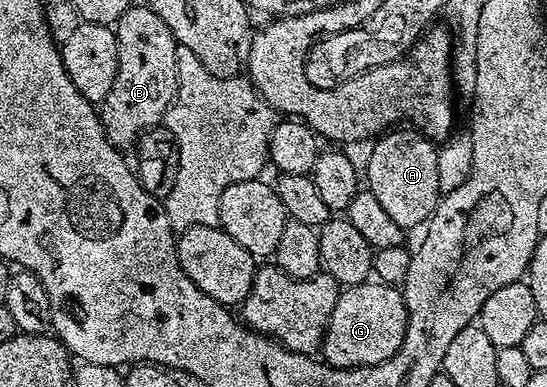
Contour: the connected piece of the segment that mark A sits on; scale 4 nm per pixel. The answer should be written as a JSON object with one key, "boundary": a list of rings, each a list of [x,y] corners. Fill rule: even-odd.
{"boundary":[[[391,129],[394,138],[386,132],[374,142],[378,154],[372,152],[364,178],[366,182],[374,178],[374,187],[369,189],[369,193],[378,190],[378,195],[373,199],[377,201],[382,198],[381,207],[392,216],[396,224],[403,228],[418,228],[423,225],[418,218],[422,219],[426,210],[433,213],[430,206],[436,209],[440,201],[440,198],[434,195],[434,170],[440,166],[440,150],[433,141],[426,146],[430,139],[417,129],[406,129],[410,130]]]}

